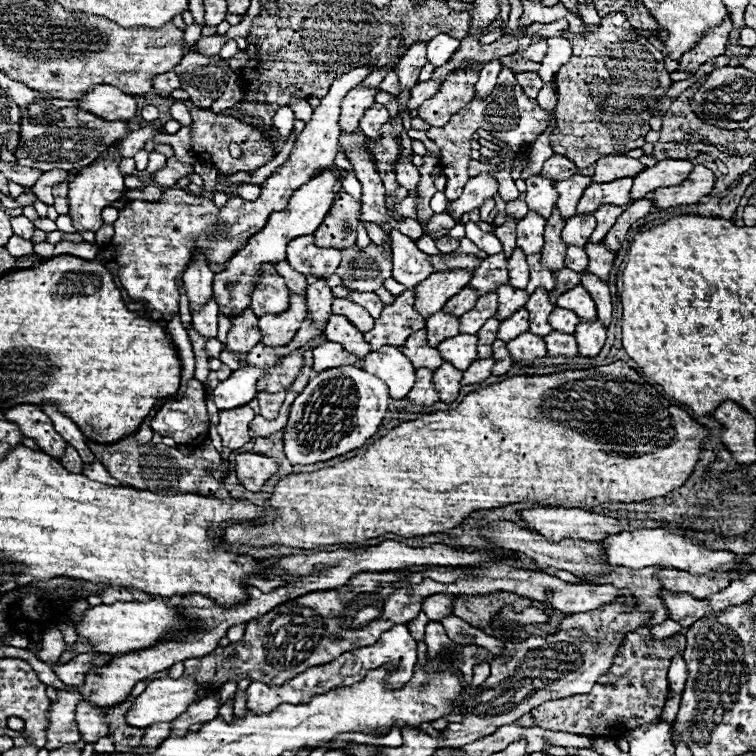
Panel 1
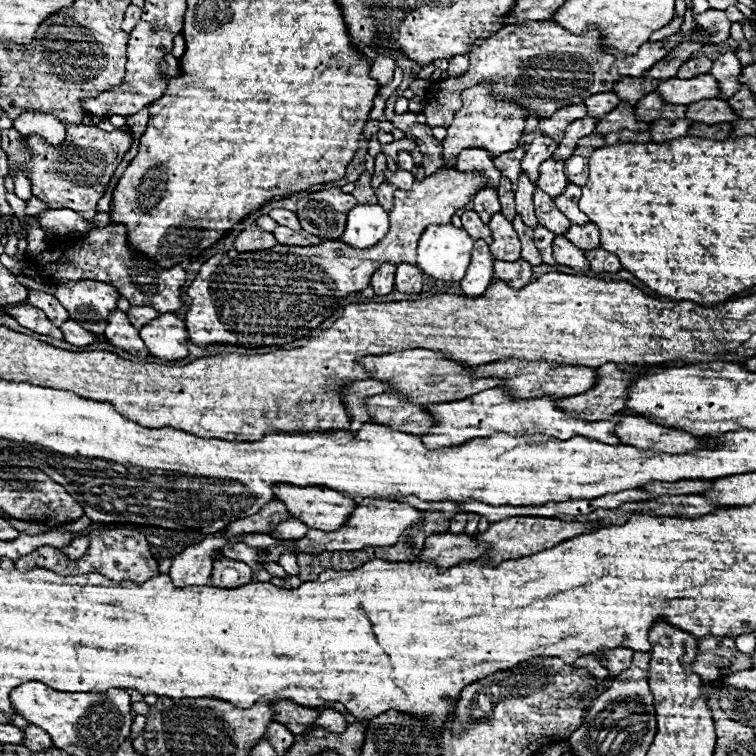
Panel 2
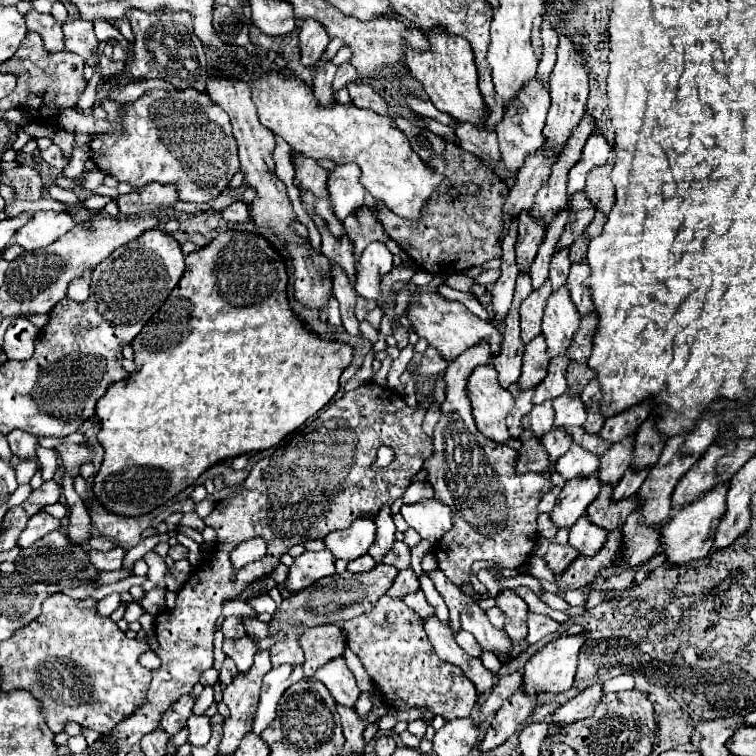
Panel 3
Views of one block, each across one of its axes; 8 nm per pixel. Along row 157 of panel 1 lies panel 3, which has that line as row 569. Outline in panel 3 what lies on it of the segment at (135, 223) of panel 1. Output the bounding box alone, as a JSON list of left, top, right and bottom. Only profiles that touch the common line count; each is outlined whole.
[286,550,334,592]

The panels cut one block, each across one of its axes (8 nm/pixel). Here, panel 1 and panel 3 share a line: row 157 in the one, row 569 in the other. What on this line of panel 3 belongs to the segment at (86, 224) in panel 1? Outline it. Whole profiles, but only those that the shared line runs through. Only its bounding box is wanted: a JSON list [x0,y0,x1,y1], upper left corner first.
[90,546,124,570]

